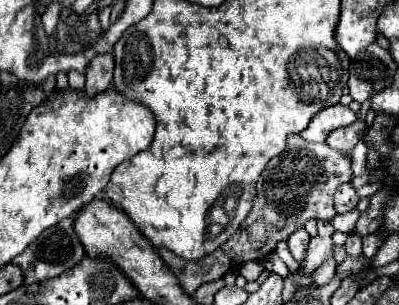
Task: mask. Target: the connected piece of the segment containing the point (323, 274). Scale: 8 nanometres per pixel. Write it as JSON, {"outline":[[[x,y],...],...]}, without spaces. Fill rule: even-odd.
{"outline":[[[327,259],[327,261],[313,273],[313,281],[315,281],[317,285],[327,285],[327,283],[333,279],[335,269],[337,269],[335,259]]]}

